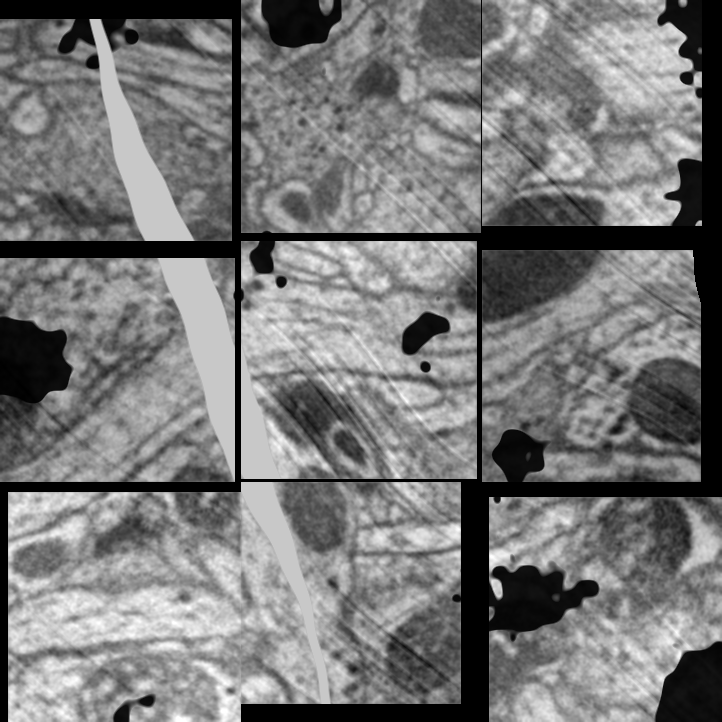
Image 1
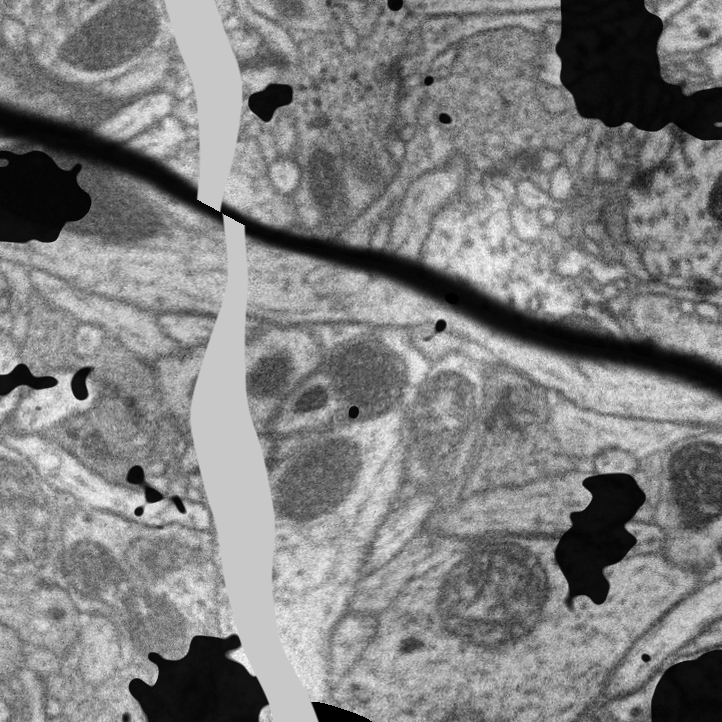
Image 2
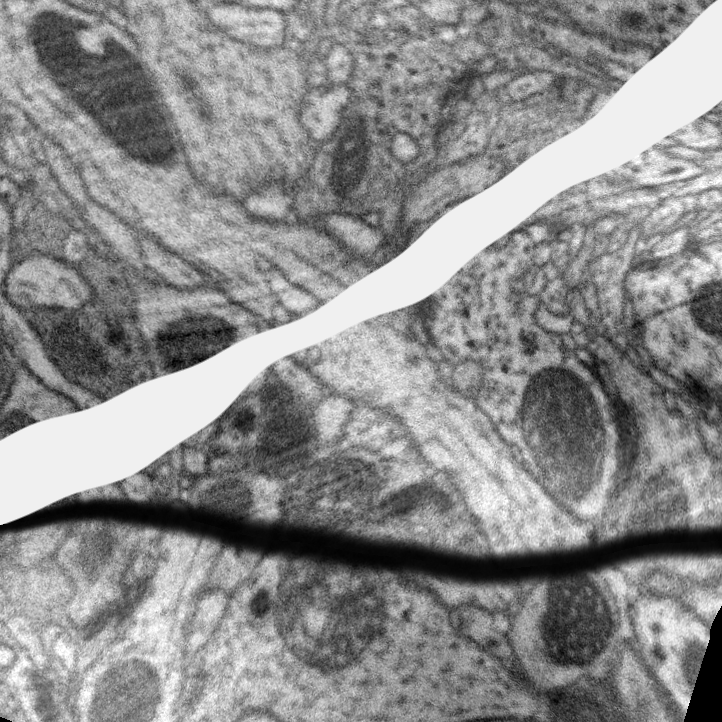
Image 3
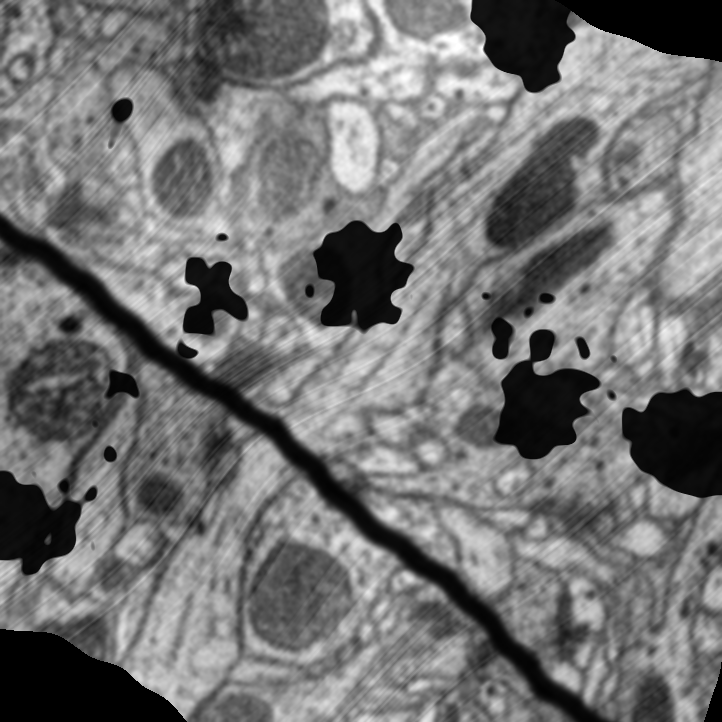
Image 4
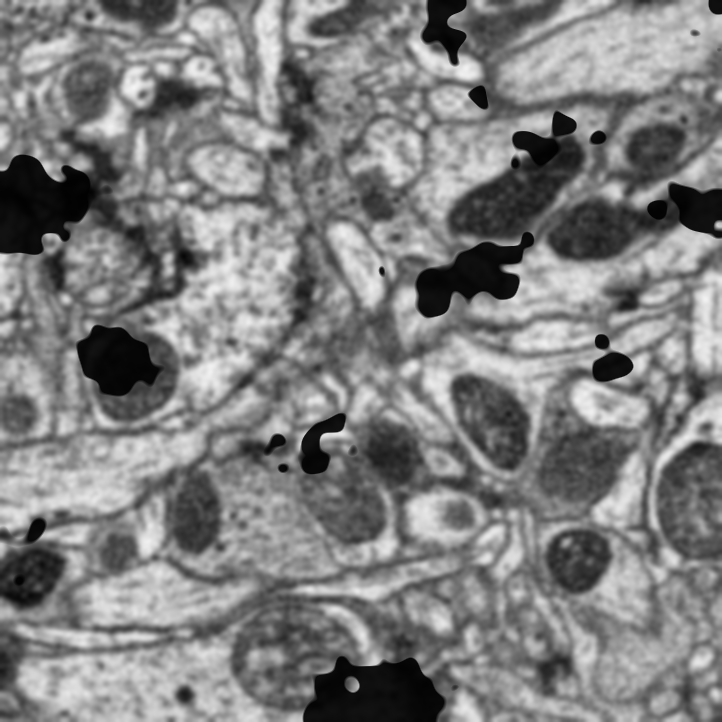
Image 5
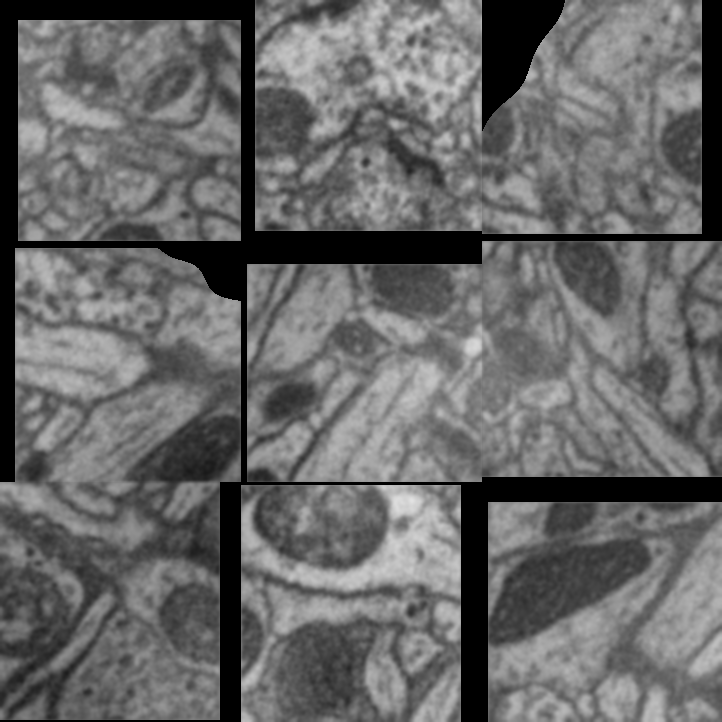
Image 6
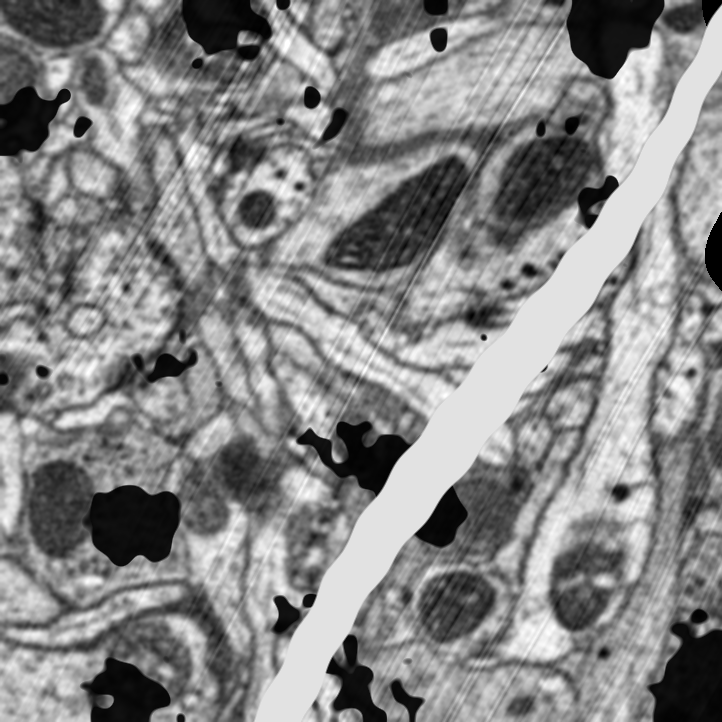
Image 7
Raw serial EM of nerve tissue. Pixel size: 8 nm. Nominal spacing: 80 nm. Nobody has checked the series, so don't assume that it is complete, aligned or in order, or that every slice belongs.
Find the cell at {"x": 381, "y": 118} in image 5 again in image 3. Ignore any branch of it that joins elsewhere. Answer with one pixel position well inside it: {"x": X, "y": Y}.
{"x": 324, "y": 105}

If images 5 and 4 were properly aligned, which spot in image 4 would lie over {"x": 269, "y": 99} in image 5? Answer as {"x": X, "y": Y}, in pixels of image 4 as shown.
{"x": 573, "y": 531}

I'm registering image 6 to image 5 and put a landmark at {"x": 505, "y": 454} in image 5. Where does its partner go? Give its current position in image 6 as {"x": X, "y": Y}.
{"x": 569, "y": 252}

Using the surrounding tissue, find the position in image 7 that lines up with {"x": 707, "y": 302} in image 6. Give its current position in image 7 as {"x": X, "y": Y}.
{"x": 383, "y": 316}

